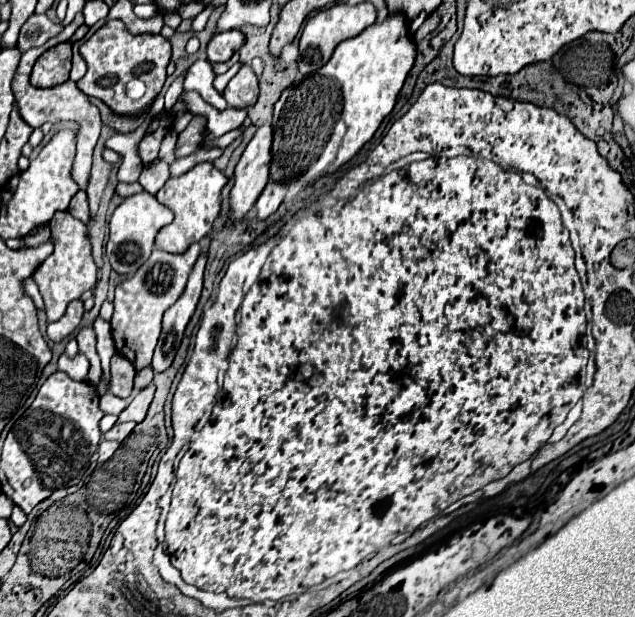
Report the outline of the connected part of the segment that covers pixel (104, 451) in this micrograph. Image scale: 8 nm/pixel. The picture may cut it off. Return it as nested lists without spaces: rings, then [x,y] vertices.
[[[101,441],[99,443],[99,463],[105,463],[117,451],[117,447],[119,447],[117,441]]]

